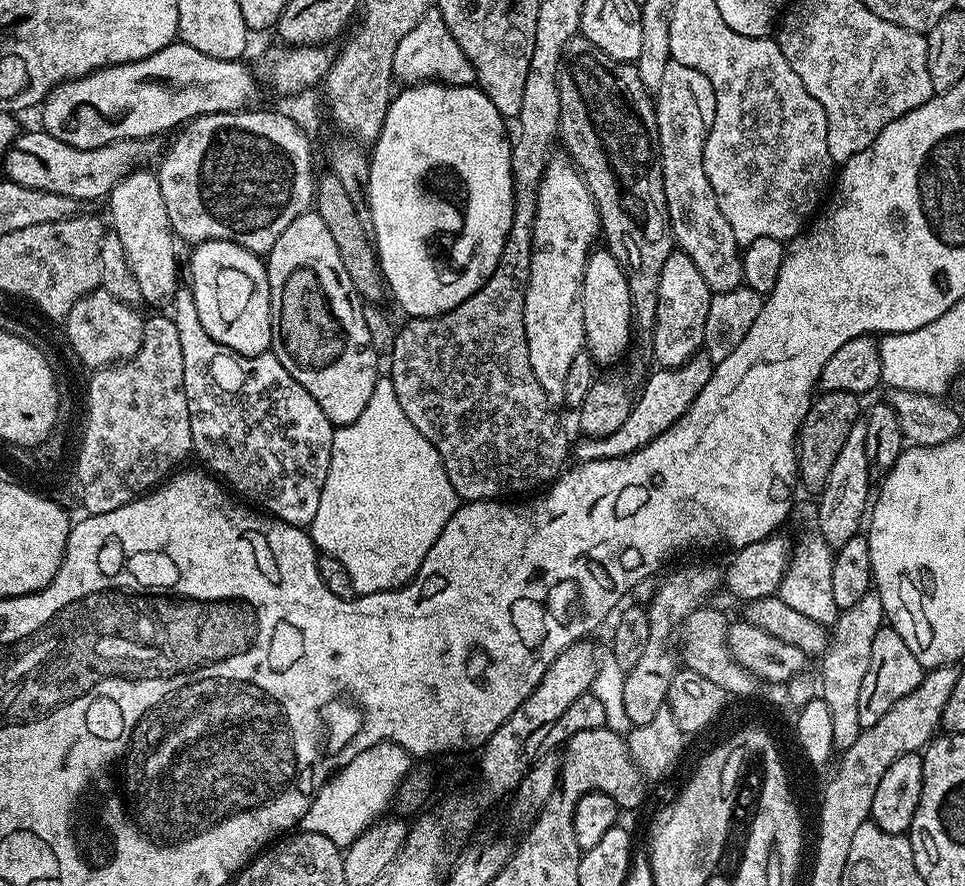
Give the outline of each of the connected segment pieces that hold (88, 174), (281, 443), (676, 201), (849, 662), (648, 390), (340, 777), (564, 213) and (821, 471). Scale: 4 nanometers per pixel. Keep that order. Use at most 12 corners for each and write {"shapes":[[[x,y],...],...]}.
{"shapes":[[[21,131],[7,179],[77,202],[103,201],[155,154],[148,140],[79,148]],[[170,315],[192,452],[233,493],[311,525],[334,426],[271,351]],[[672,59],[654,93],[675,247],[712,293],[742,246],[706,178],[710,78]],[[879,596],[843,609],[819,661],[833,746],[862,731],[858,694],[885,620]],[[701,350],[649,371],[614,434],[581,439],[575,459],[637,452],[686,415],[710,382]],[[362,750],[300,819],[342,850],[387,813],[408,751]],[[567,155],[536,195],[524,307],[530,366],[563,397],[596,203]],[[855,392],[817,395],[796,438],[798,480],[824,491],[861,419]]]}

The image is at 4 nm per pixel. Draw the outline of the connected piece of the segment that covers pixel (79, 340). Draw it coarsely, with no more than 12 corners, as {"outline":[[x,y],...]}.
{"outline":[[103,290],[66,317],[68,340],[88,370],[128,360],[145,317]]}

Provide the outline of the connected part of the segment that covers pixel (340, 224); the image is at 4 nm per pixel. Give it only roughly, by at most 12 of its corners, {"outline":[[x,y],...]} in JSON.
{"outline":[[331,174],[314,184],[342,266],[365,301],[386,296],[361,209]]}

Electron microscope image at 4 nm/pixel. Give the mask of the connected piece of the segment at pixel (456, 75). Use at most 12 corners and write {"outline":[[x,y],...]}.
{"outline":[[439,11],[398,42],[401,85],[476,84]]}

